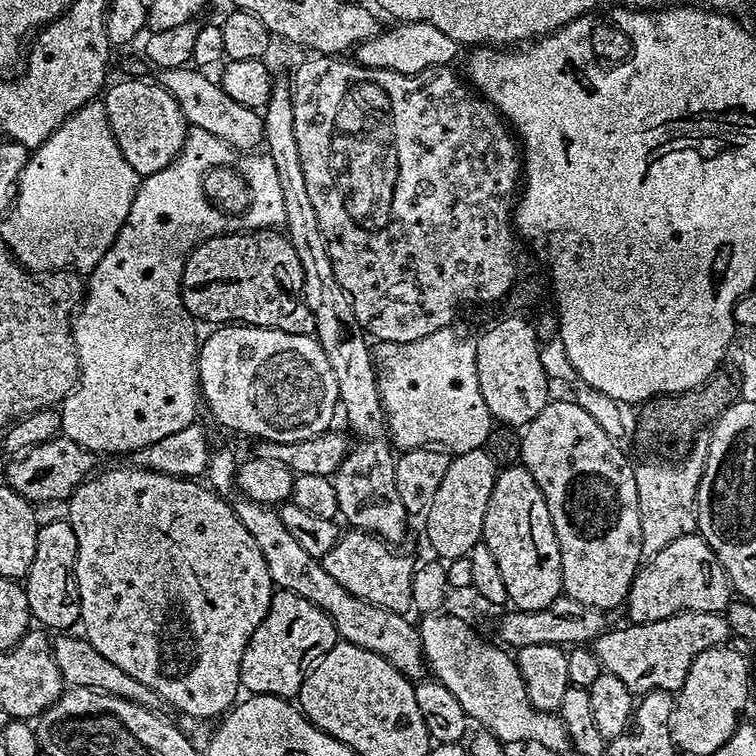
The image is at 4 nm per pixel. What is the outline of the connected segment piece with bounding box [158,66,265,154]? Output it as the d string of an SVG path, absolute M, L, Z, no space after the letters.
M196 66L162 68L158 72L158 82L176 99L191 127L210 130L214 138L222 138L222 142L240 154L259 149L265 143L263 115L257 109L242 106L242 102L234 102L234 98L230 98L230 94L226 94L226 90L222 90L219 83L207 74L207 71Z

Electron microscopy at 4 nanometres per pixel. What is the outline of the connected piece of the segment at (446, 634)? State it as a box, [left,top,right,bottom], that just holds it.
[418,611,570,752]

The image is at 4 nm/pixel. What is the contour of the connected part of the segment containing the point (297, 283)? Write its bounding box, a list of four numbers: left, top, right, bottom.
[180,228,315,336]

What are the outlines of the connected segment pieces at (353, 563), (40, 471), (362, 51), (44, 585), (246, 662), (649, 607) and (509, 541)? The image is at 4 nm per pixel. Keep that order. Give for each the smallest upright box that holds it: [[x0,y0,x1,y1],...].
[[319,530,414,614],[7,438,97,504],[354,20,462,76],[23,519,80,630],[240,591,338,698],[626,534,734,624],[482,466,562,612]]

